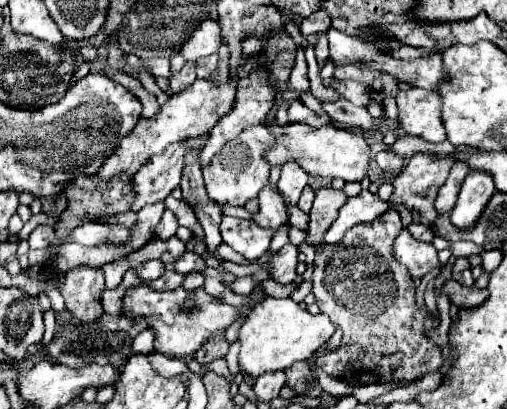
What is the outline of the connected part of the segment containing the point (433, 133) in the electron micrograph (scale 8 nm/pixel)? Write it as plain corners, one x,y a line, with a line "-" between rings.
407,88
397,92
399,124
407,134
419,136
427,142
443,142
445,126
441,120
443,98
433,90

